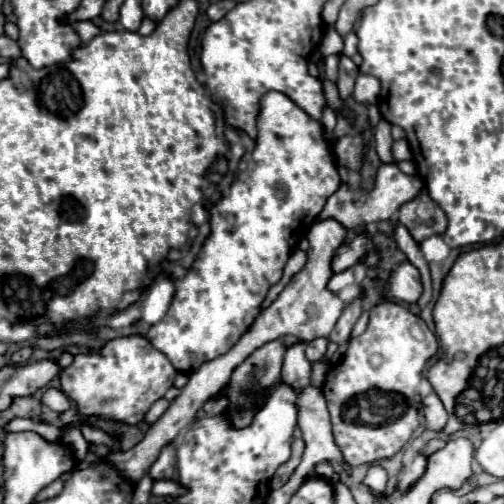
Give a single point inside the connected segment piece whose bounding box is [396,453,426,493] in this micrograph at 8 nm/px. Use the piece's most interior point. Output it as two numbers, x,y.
411,473

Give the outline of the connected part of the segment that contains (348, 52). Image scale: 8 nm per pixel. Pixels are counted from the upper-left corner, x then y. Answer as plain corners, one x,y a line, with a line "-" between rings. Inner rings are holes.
352,31
344,37
344,48
342,51
342,55
346,55
348,57
353,57
357,54
357,44
358,38
356,34

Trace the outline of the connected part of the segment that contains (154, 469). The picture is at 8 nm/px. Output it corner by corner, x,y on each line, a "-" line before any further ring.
170,443
168,447
164,447
164,451
160,451
160,457
150,467
150,477
152,479
172,479
174,467
176,467
176,443

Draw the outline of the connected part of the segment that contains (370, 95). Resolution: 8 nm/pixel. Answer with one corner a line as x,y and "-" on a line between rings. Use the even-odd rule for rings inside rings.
358,75
356,87
354,87
354,93
352,93
352,97
358,103
374,105
376,99
378,99
378,93
380,93
380,81
376,77
372,77
372,75

